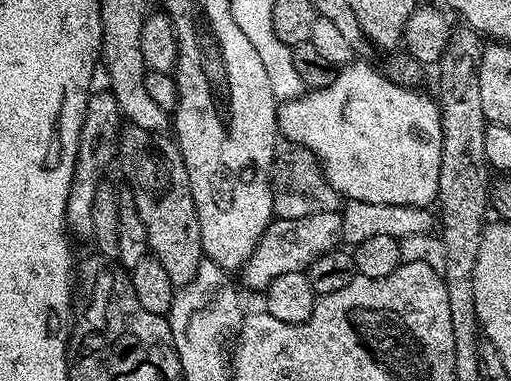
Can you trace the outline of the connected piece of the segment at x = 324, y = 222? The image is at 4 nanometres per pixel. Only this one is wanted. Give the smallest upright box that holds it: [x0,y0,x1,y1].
[240,211,341,293]

